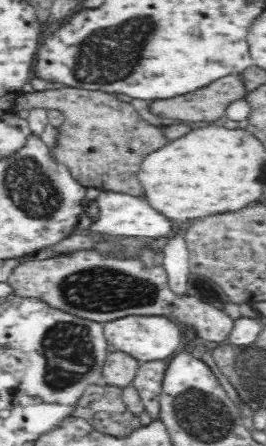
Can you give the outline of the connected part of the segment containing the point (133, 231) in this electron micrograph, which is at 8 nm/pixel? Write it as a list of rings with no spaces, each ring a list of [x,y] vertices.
[[[101,191],[92,202],[97,207],[97,218],[93,219],[91,230],[97,234],[110,236],[147,236],[147,238],[161,238],[173,234],[171,222],[161,216],[155,208],[149,206],[146,198],[135,197],[125,193]]]

